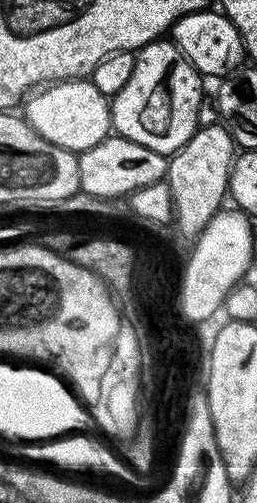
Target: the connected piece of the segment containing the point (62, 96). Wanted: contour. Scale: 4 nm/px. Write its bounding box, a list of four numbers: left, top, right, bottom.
[25,80,101,152]

